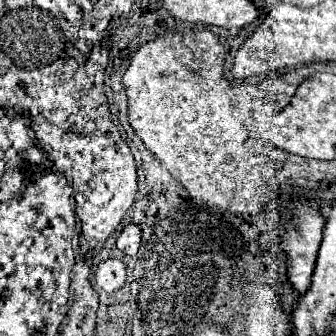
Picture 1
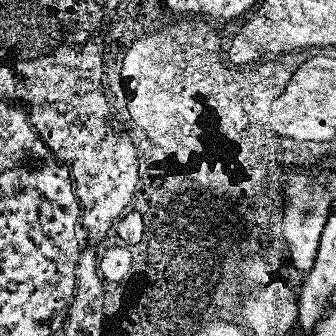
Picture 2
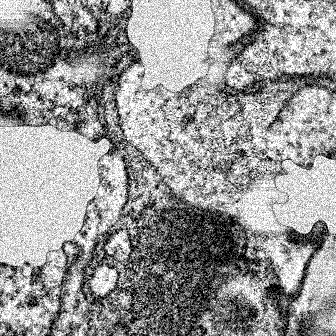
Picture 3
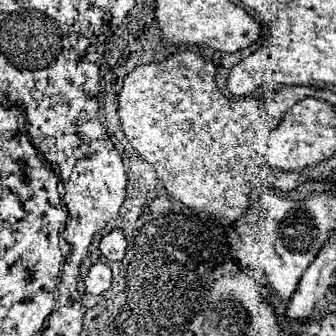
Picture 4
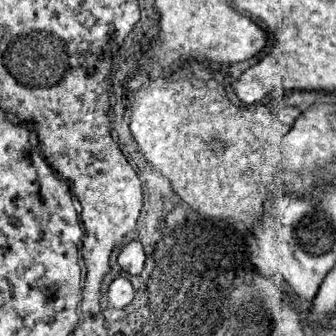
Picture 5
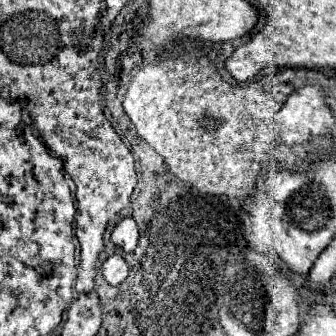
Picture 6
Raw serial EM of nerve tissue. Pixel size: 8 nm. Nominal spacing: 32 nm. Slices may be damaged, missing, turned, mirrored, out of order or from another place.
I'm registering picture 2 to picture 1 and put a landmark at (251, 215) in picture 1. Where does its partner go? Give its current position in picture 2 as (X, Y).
(254, 200)

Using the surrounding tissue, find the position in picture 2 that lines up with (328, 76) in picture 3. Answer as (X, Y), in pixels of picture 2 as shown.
(331, 48)

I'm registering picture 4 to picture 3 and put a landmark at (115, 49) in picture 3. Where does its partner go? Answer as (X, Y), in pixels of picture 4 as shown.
(119, 49)

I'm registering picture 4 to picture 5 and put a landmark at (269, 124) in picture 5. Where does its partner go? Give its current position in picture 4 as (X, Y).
(258, 117)

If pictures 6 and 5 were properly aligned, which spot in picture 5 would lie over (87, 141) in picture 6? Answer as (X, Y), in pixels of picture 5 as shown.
(94, 163)

